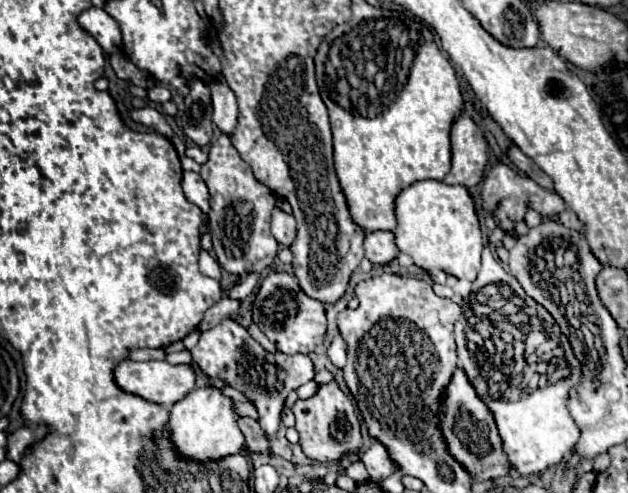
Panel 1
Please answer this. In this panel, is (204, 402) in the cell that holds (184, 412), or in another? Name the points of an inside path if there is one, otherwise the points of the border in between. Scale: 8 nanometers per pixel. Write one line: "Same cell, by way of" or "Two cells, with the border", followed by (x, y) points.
Same cell, by way of (194, 406)

